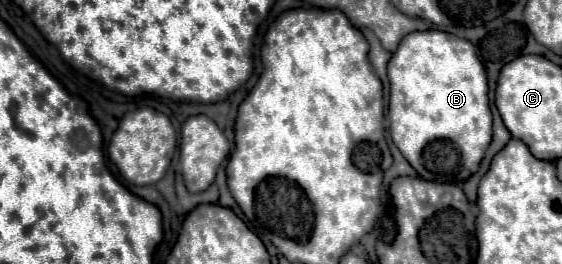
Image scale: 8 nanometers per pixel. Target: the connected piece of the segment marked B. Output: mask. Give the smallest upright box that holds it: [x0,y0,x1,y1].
[388,30,492,182]

